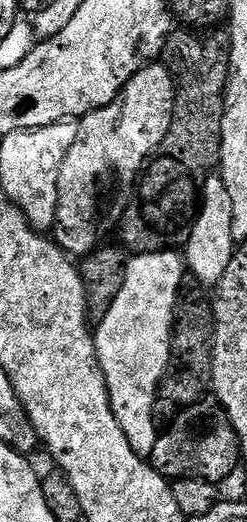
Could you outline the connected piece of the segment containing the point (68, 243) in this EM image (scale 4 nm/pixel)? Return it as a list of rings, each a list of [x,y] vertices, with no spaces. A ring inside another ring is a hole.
[[[151,62],[124,85],[111,104],[89,112],[77,121],[76,142],[72,142],[68,154],[62,159],[58,179],[60,210],[56,210],[54,222],[60,222],[64,228],[54,224],[52,229],[52,239],[63,252],[81,258],[99,247],[94,241],[94,234],[90,234],[94,180],[106,180],[106,170],[116,176],[110,168],[124,176],[124,168],[134,168],[141,173],[147,158],[153,157],[165,143],[173,114],[174,80],[164,64]]]

